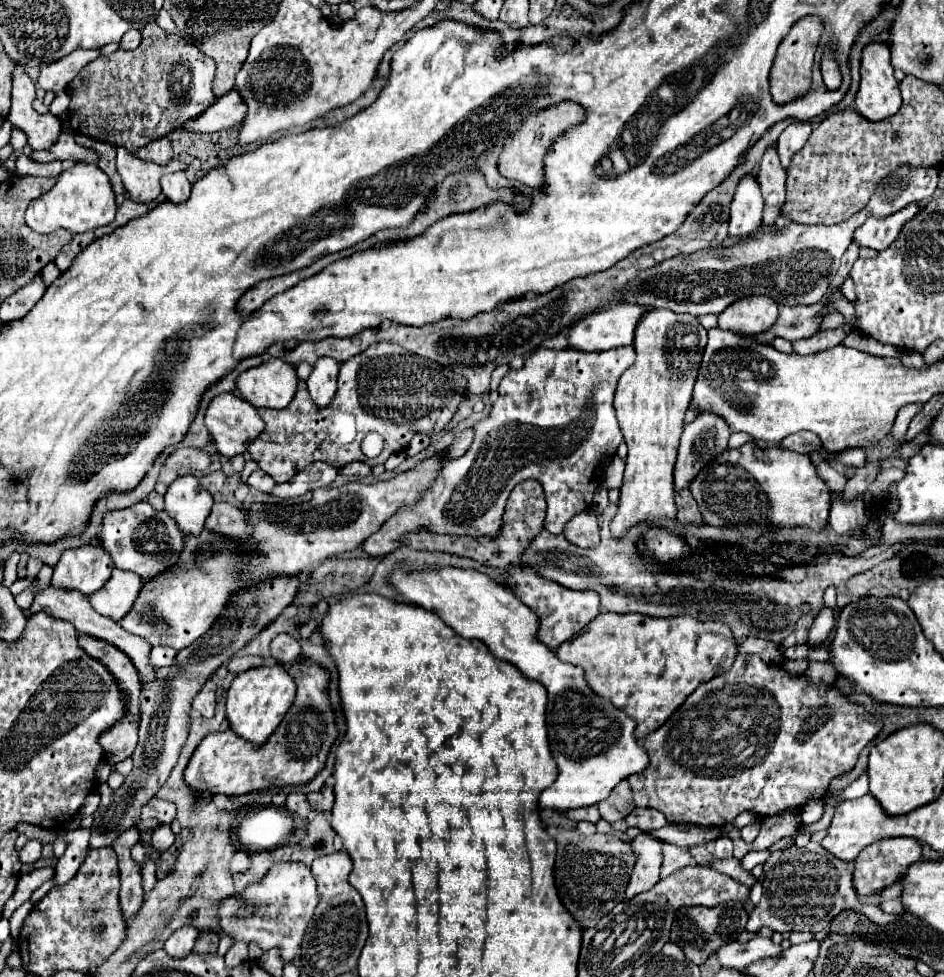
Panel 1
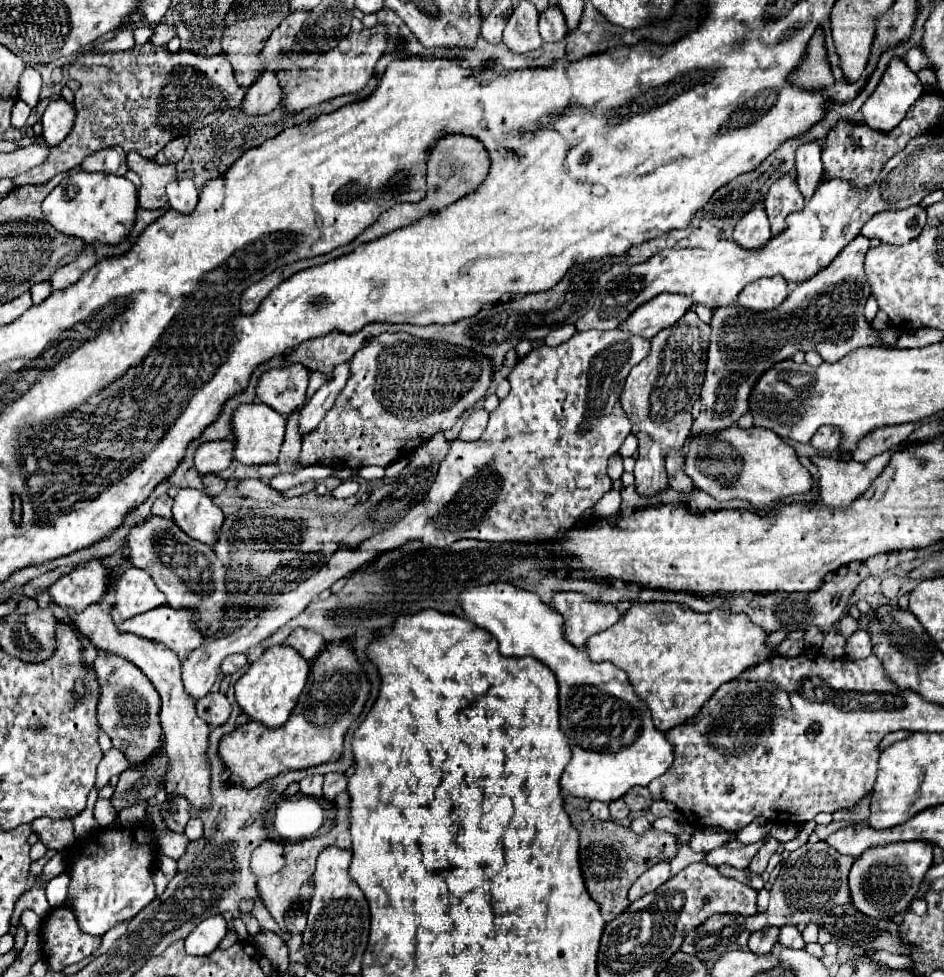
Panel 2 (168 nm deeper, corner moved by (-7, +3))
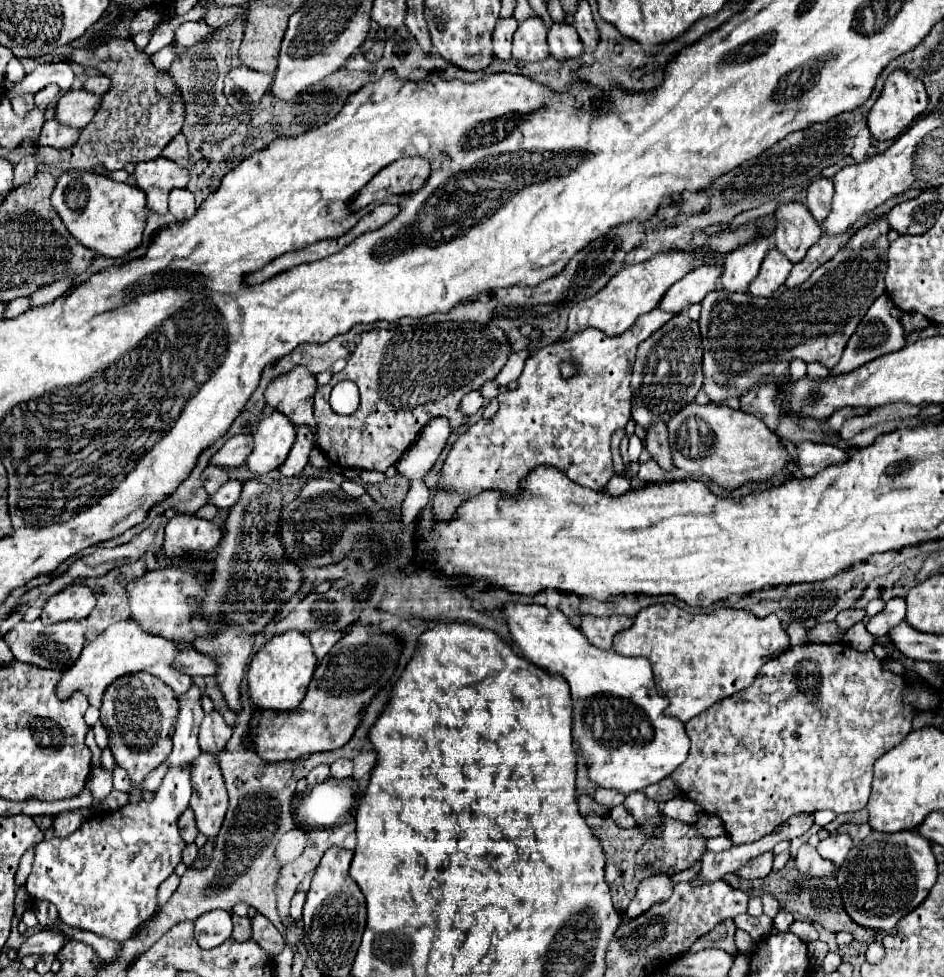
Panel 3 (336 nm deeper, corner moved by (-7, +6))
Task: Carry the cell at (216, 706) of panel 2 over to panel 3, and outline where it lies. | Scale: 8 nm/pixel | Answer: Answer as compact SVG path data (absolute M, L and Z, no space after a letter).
M217 709L207 713L199 729L199 747L209 753L219 753L229 737L231 737L231 727L225 723L223 715Z

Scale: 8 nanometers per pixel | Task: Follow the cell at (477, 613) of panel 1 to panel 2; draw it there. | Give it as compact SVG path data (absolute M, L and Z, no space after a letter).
M495 582L495 584L489 584L489 586L479 586L479 588L471 588L471 590L463 592L463 594L461 594L461 606L463 606L463 612L465 612L465 618L467 618L467 620L475 622L479 628L491 632L491 634L497 638L497 642L499 642L499 652L501 652L501 654L505 654L505 656L533 656L533 658L541 660L545 666L549 666L549 668L555 672L555 676L557 676L557 680L559 680L561 728L563 728L565 736L569 738L569 746L571 746L571 752L573 752L573 756L571 756L571 760L569 760L569 764L567 764L567 768L565 768L565 772L563 772L563 778L561 778L561 788L563 788L563 790L567 790L569 794L573 794L573 796L577 796L577 798L585 798L585 800L613 802L613 800L623 798L623 796L625 796L631 788L635 788L635 786L649 786L651 780L655 780L657 776L665 774L665 772L671 768L673 756L675 756L675 752L673 752L675 746L671 746L671 742L667 742L667 736L665 736L661 730L655 728L655 724L653 724L653 720L651 720L649 706L643 704L643 700L633 692L633 686L631 686L627 674L625 674L623 670L619 670L617 666L613 666L611 662L593 662L593 660L585 654L585 650L579 650L579 648L575 648L573 644L569 644L567 638L565 638L565 634L563 634L563 616L557 614L555 610L551 610L551 606L547 606L545 602L541 602L541 598L539 598L537 594L527 592L527 590L521 590L521 588L515 588L515 586L505 584L505 582Z

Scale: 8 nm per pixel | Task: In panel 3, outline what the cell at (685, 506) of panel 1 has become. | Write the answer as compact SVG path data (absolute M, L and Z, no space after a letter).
M657 423L651 431L647 431L647 439L645 439L647 451L649 455L657 461L657 465L663 471L671 471L673 465L673 455L671 455L671 447L669 447L669 435L667 435L667 425L665 423Z

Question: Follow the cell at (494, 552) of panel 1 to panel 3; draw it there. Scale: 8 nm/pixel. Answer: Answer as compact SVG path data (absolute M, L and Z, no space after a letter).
M581 615L581 633L599 649L611 649L611 639L617 631L631 627L631 617L611 615L611 617L593 617Z

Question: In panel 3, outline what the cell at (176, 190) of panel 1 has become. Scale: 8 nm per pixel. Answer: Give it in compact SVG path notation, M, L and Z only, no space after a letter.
M173 189L169 193L169 211L177 221L189 219L197 211L193 193L189 189Z

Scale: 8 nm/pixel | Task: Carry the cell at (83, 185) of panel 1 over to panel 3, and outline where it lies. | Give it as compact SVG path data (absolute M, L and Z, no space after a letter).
M67 171L57 179L51 205L69 233L97 255L123 257L141 243L145 227L145 193L129 183L117 183L95 171Z

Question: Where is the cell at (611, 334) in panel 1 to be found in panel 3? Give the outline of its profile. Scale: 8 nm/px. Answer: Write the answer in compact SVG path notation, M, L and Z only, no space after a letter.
M699 267L699 271L691 271L663 295L661 303L657 305L661 311L677 315L689 309L693 303L701 303L709 291L715 289L717 279L721 277L723 267Z

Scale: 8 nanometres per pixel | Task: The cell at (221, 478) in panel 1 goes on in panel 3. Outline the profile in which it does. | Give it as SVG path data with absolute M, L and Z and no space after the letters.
M209 465L209 467L201 473L201 481L203 481L203 485L205 485L205 491L207 491L209 495L213 495L223 483L229 481L229 477L227 477L225 469L221 469L221 467L211 467L211 465Z

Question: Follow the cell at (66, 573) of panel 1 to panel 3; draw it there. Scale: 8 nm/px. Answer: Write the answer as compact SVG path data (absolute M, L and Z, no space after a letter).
M69 585L57 595L49 597L43 607L41 619L45 625L65 621L65 619L83 619L95 607L95 595L87 585Z

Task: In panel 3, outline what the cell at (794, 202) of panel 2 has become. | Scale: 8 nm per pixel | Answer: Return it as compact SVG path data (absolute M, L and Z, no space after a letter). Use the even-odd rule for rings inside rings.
M787 201L779 203L775 213L775 249L779 249L783 255L787 255L793 263L801 261L807 249L819 241L819 227L815 227L813 215L807 211L807 207L799 201ZM807 231L815 231L815 235L805 235Z

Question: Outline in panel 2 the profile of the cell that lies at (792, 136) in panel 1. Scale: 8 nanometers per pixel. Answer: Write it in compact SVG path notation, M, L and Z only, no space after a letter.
M807 142L797 148L797 186L805 200L817 190L823 178L823 162L821 148L817 142Z

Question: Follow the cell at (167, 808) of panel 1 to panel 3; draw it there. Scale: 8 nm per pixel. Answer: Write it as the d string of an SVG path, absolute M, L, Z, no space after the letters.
M187 809L181 817L179 817L179 831L181 831L181 837L191 843L195 841L197 837L197 827L195 827L195 817L193 817L193 811Z

